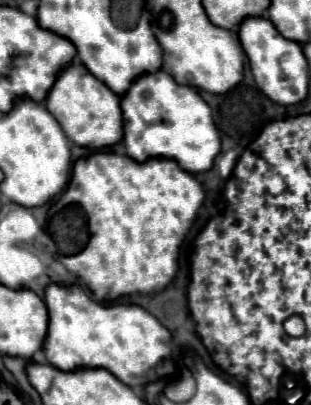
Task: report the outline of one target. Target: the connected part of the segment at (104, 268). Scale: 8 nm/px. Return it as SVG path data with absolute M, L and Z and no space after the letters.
M98 152L88 158L80 158L74 164L72 180L68 190L60 196L60 208L68 204L78 204L88 218L90 240L84 250L72 256L60 254L60 262L78 278L86 282L98 302L112 302L124 294L150 294L164 290L178 272L178 252L186 238L192 222L196 220L198 208L204 202L204 188L186 170L182 170L174 160L150 158L148 162L136 162L128 156L118 156L112 152Z

